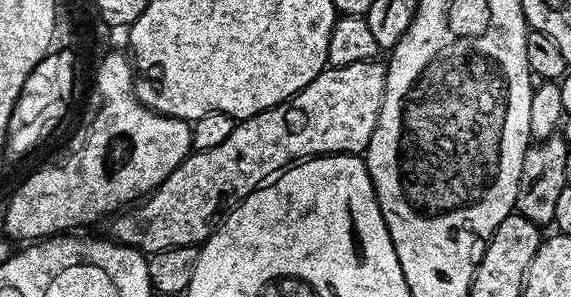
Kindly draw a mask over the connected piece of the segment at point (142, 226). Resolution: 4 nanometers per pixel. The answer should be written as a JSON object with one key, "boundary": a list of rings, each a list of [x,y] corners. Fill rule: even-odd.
{"boundary":[[[374,59],[353,62],[344,68],[328,66],[297,95],[269,110],[253,114],[247,120],[238,121],[233,134],[229,134],[225,142],[213,146],[213,150],[192,151],[191,155],[181,162],[181,166],[177,166],[177,170],[173,170],[173,174],[169,174],[169,178],[165,178],[165,182],[161,182],[161,186],[157,186],[154,192],[110,217],[110,239],[116,244],[124,244],[144,254],[177,246],[202,245],[223,223],[227,213],[239,205],[240,200],[288,166],[313,156],[366,153],[373,138],[373,130],[379,121],[381,102],[385,94],[387,69],[379,63],[378,59]]]}

